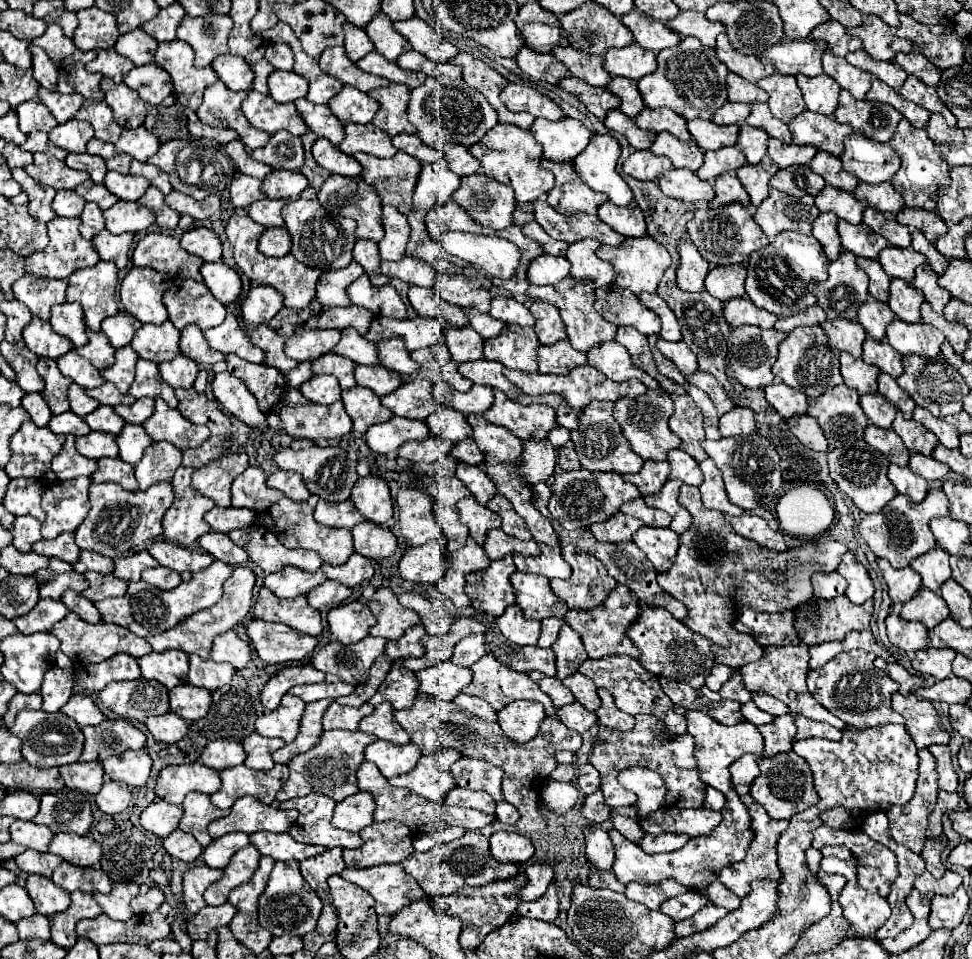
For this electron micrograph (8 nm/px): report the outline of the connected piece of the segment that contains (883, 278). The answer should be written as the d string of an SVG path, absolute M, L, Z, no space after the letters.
M858 258L858 266L868 274L870 278L870 294L882 302L888 300L888 284L890 276L886 276L884 268L880 266L878 260L868 260L868 258Z

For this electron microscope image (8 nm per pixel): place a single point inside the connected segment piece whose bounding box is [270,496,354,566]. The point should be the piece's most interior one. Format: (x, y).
(293, 524)

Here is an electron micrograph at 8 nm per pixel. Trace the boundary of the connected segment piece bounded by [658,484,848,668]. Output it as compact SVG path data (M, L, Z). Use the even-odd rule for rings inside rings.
M682 484L680 488L680 504L692 514L692 526L680 536L680 548L676 560L670 570L658 574L658 584L664 592L680 600L688 608L686 620L682 620L692 632L708 638L712 642L712 652L716 662L726 664L730 668L742 668L752 660L762 656L762 646L740 632L752 632L738 618L740 610L750 606L758 612L784 612L796 608L804 600L812 598L810 576L814 572L832 572L838 568L842 554L848 548L840 542L822 542L822 544L806 544L800 548L790 548L786 552L770 552L758 546L754 540L746 540L738 536L734 528L730 528L728 520L718 510L708 510L702 506L700 490L696 486ZM782 568L788 570L788 582L782 586L774 586L770 578L774 572Z

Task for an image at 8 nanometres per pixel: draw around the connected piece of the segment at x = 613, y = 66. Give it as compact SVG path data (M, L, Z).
M630 44L626 48L610 48L610 52L604 56L604 68L610 72L610 76L640 80L642 76L656 70L656 54L644 50L638 44Z

